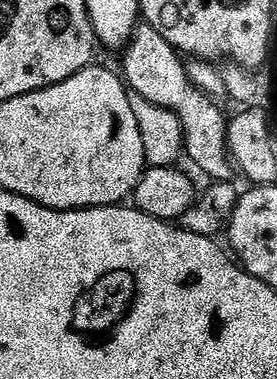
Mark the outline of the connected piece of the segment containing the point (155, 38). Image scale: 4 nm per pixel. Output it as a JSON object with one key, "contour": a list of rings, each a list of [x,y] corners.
{"contour":[[[141,22],[133,31],[123,55],[125,55],[123,79],[130,93],[147,98],[147,102],[155,106],[163,106],[171,110],[179,118],[185,135],[183,152],[187,160],[189,156],[190,162],[203,175],[210,176],[210,181],[232,181],[235,169],[227,146],[229,120],[214,97],[194,86],[182,53],[172,48],[167,38],[163,38],[163,34],[155,30],[155,26]]]}

